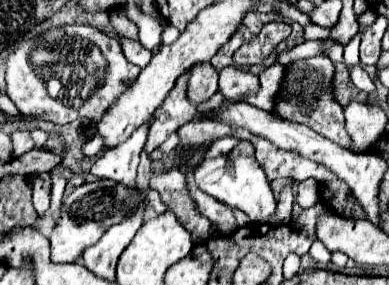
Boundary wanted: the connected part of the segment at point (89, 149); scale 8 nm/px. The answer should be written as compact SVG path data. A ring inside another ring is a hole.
M96 134L94 138L90 138L88 142L82 144L82 154L88 156L88 158L92 158L92 156L96 156L98 152L100 152L100 136Z

